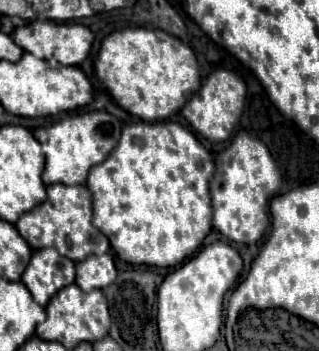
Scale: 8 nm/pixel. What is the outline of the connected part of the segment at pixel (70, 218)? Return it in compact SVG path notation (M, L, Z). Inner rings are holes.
M52 184L46 188L48 200L30 212L22 214L16 222L16 230L28 242L32 250L56 248L62 256L72 262L80 262L90 254L106 254L110 252L108 238L92 226L92 196L86 186L64 186Z

